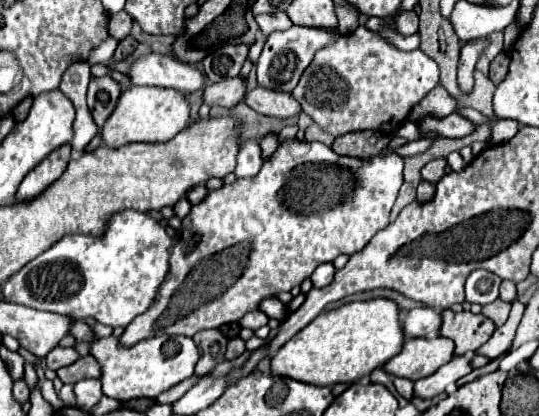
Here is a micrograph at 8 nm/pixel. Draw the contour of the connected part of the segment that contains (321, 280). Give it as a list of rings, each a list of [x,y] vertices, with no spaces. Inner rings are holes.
[[[327,262],[327,264],[323,264],[323,266],[319,266],[317,270],[315,270],[315,274],[311,274],[311,280],[313,280],[313,286],[315,288],[323,288],[323,286],[327,286],[327,284],[331,284],[333,282],[333,276],[335,276],[335,266],[331,264],[331,262]]]

